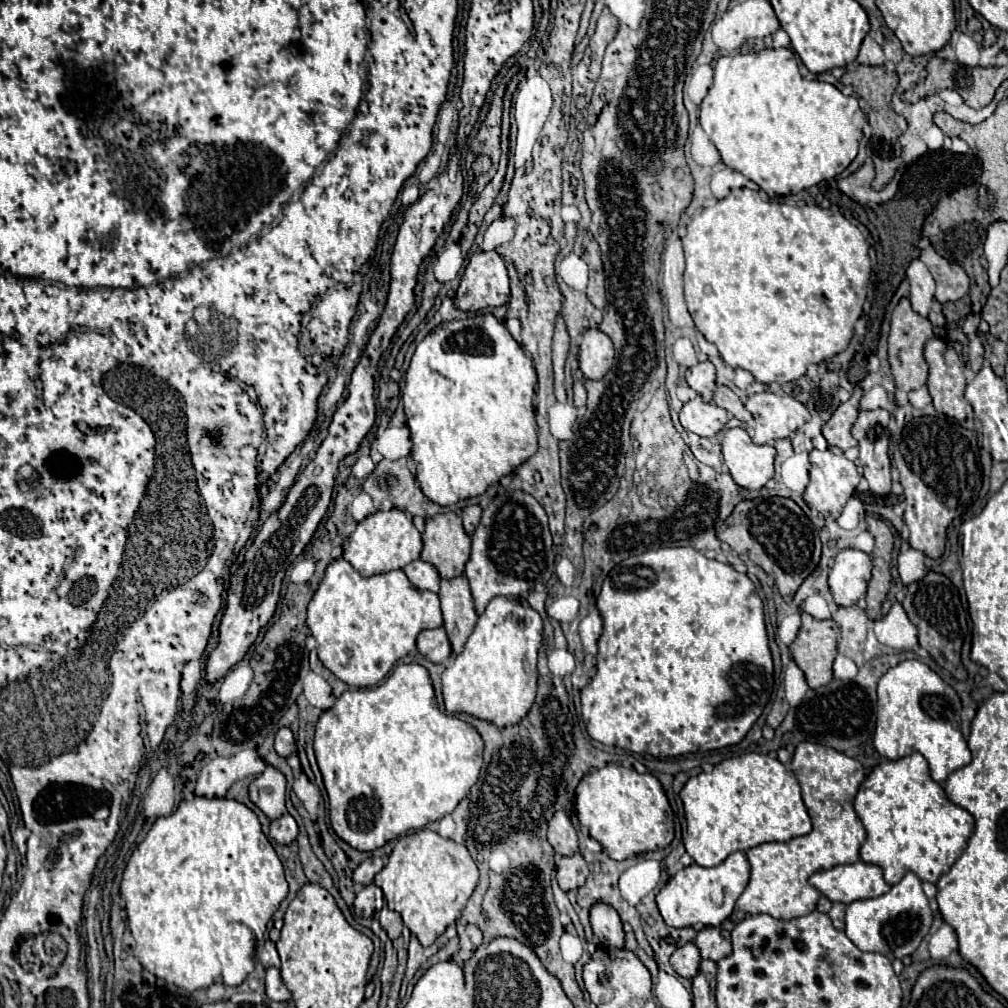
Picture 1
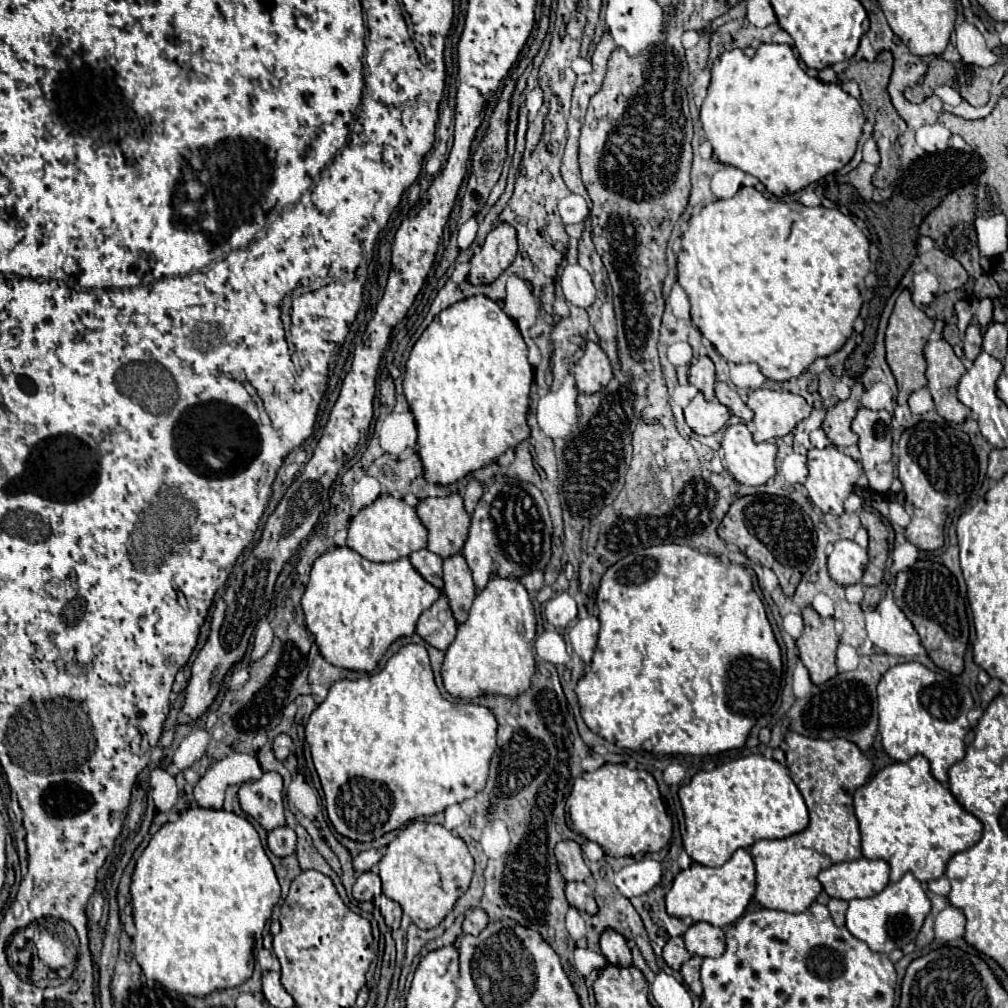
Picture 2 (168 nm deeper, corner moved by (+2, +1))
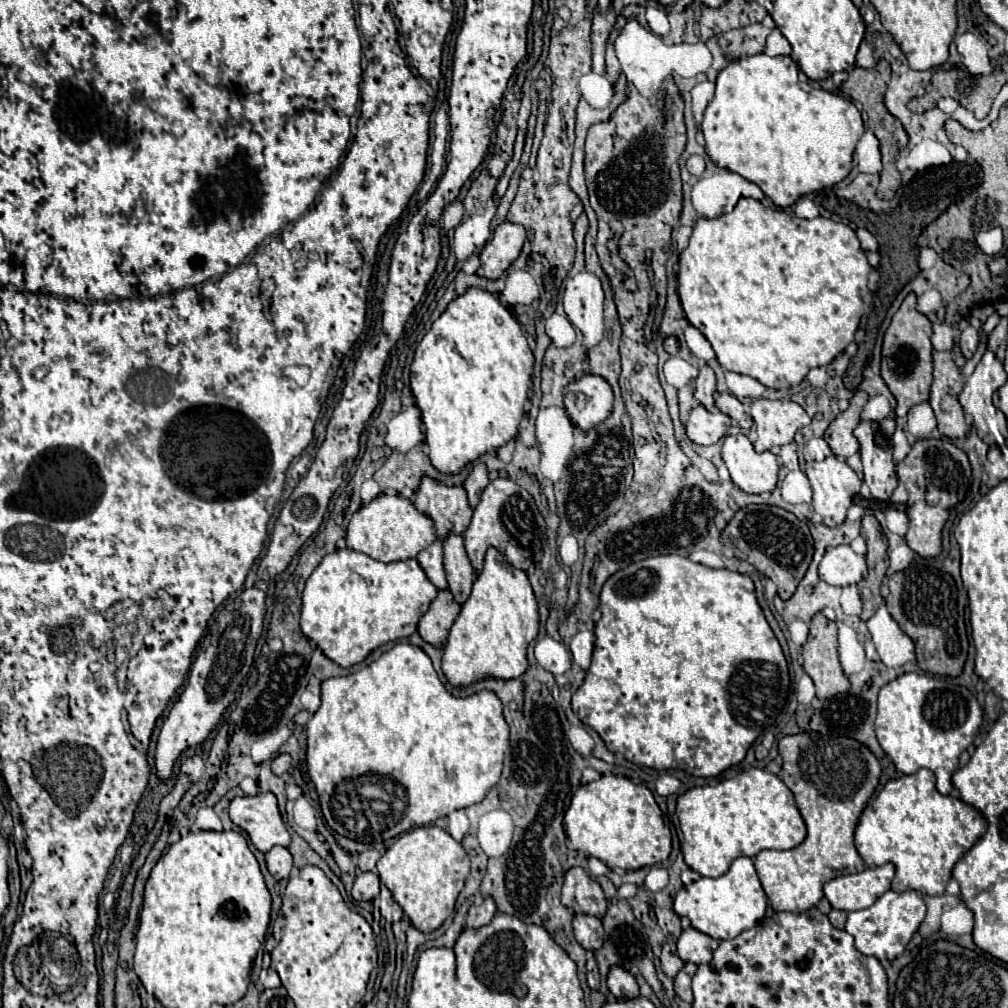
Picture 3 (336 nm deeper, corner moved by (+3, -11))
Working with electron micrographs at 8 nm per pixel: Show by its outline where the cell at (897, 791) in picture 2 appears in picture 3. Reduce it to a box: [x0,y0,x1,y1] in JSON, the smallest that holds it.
[856,770,988,896]

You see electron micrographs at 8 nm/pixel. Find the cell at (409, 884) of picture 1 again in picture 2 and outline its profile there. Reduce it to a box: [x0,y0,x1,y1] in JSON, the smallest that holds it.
[379,820,473,930]

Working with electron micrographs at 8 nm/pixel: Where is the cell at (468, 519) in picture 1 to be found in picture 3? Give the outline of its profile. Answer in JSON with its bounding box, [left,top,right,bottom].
[464,462,488,508]

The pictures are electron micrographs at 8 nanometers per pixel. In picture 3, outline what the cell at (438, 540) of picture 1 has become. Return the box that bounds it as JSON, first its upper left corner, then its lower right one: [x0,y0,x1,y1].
[414,474,472,538]

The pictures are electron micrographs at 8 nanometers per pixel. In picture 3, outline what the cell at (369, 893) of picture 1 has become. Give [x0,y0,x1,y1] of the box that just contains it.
[352,872,380,900]

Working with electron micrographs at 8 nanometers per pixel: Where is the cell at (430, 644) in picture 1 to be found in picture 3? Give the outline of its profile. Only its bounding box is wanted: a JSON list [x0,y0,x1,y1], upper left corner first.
[418,588,460,648]

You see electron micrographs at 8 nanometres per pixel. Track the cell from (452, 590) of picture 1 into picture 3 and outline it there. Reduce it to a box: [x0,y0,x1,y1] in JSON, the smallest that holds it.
[442,532,476,604]

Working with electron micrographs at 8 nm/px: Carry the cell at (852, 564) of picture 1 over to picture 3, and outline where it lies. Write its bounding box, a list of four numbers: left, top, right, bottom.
[818,544,868,586]

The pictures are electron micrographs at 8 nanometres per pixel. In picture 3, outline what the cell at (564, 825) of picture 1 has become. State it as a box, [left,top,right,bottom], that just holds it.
[562,868,606,918]

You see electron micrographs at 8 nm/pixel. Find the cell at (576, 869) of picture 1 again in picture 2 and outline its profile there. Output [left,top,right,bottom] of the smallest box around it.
[565,882,597,914]

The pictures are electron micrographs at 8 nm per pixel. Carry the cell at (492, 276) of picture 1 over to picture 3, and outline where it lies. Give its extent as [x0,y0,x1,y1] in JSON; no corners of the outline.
[478,222,526,278]

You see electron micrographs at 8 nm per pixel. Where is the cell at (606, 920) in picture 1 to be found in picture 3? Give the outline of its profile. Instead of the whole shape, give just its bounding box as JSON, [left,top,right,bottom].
[608,966,640,1000]

